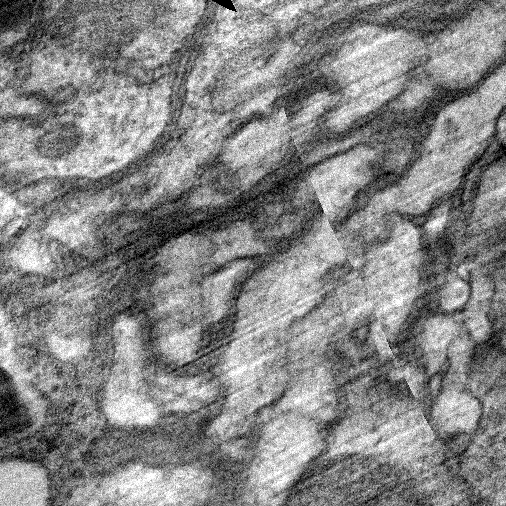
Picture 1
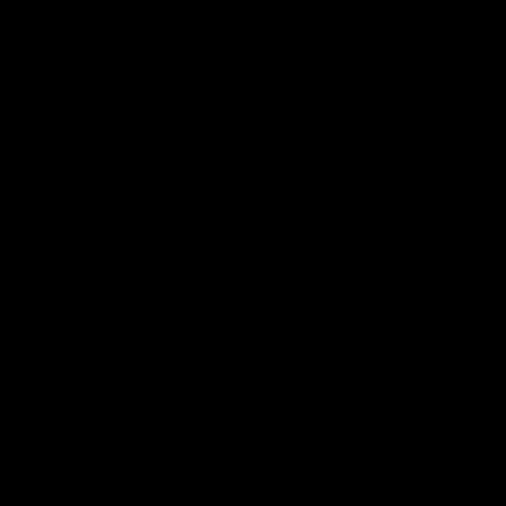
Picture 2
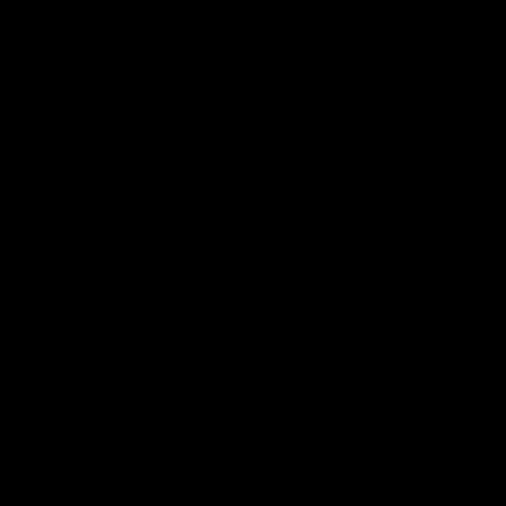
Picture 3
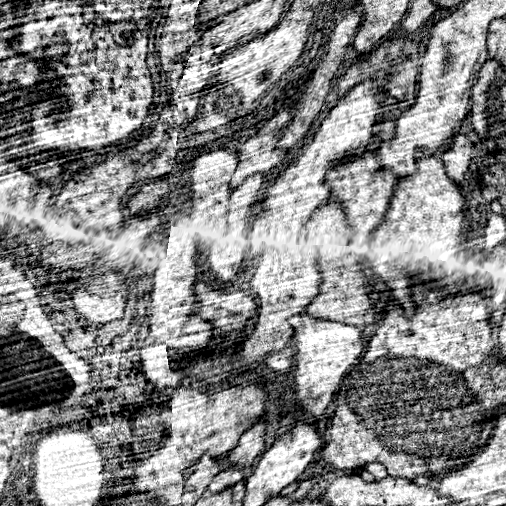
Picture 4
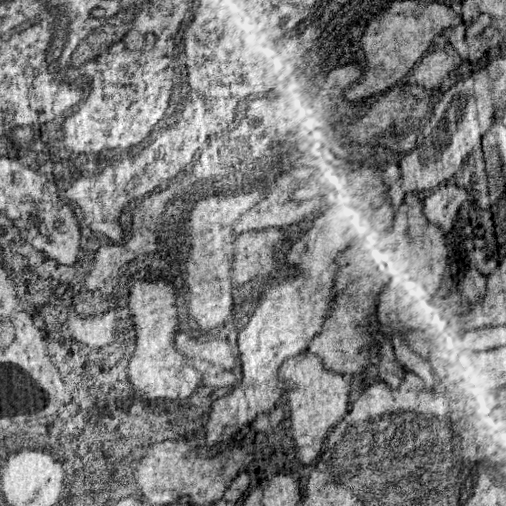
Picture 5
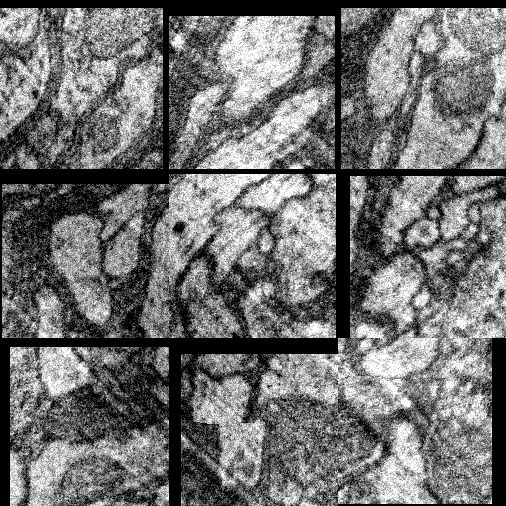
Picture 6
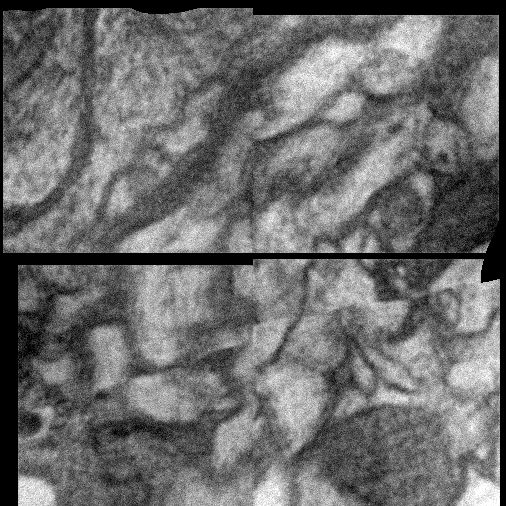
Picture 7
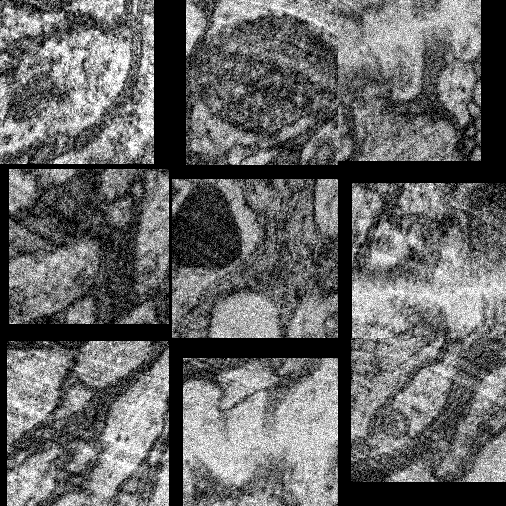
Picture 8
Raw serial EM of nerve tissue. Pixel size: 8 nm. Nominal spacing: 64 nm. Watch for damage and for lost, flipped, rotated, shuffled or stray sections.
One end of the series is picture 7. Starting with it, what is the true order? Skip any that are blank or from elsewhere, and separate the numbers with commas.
7, 5, 4, 1, 8, 6

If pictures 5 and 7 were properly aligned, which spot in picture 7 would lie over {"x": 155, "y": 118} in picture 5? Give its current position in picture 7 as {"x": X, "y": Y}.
{"x": 60, "y": 168}

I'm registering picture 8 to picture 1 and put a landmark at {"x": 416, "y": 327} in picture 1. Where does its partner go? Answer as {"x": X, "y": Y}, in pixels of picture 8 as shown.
{"x": 439, "y": 81}

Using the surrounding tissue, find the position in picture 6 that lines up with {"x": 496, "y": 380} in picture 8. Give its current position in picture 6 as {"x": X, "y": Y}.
{"x": 216, "y": 95}

